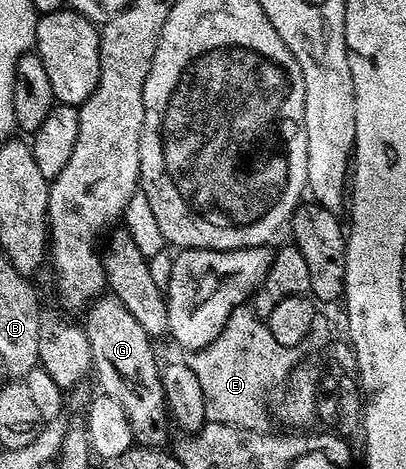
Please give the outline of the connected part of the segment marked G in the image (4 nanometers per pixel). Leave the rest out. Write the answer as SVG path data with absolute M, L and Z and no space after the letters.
M114 297L97 298L87 307L87 314L88 319L83 319L82 325L88 334L92 353L91 369L94 374L96 370L99 389L122 404L130 420L135 445L163 447L168 434L160 426L169 425L170 413L160 379L162 366L159 361L156 363L156 352L152 348L153 339L148 337L146 328L142 328L142 324L130 316L126 304Z

